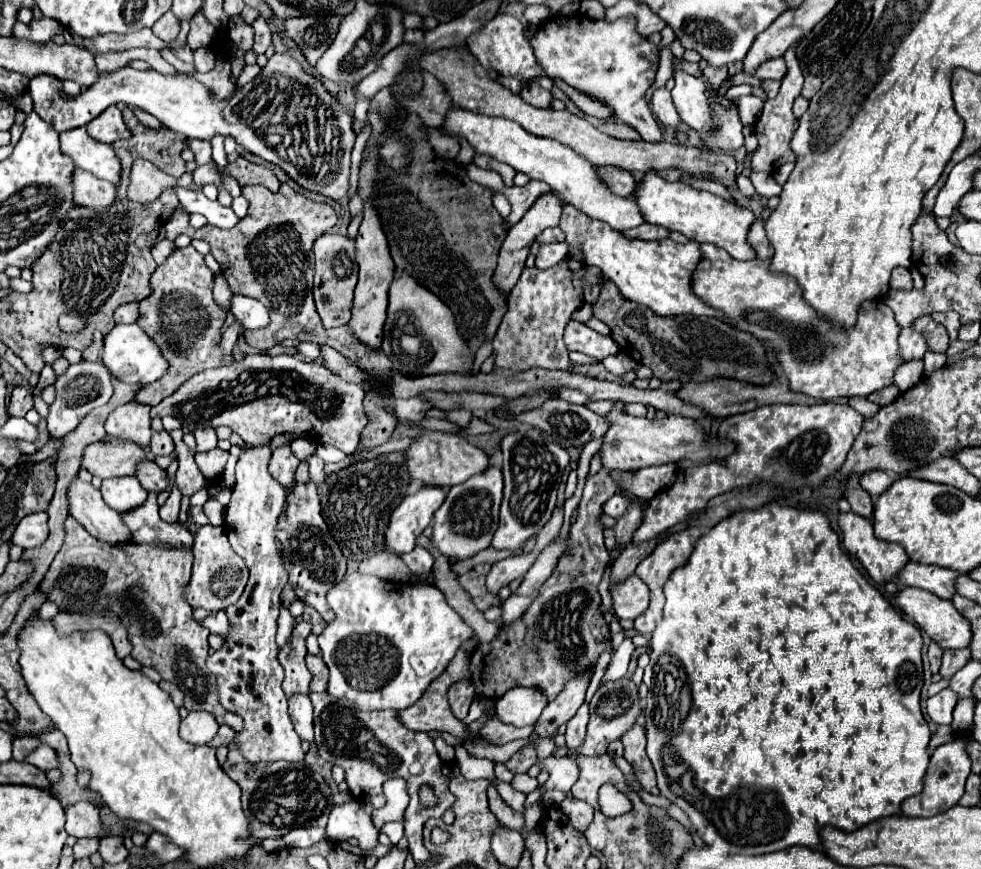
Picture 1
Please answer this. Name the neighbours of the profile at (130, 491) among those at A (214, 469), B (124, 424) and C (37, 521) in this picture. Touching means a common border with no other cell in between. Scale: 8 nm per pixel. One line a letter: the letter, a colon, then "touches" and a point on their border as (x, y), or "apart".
A: apart
B: apart
C: apart

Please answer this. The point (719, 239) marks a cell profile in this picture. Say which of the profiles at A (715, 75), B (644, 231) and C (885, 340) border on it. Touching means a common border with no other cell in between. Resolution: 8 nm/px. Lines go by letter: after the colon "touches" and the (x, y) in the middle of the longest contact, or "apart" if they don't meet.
A: apart
B: touches (658, 225)
C: touches (726, 251)

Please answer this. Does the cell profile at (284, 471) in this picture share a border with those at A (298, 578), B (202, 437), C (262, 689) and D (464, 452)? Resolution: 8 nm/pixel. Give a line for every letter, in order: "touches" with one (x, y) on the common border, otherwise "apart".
A: touches (294, 476)
B: apart
C: touches (274, 476)
D: apart

